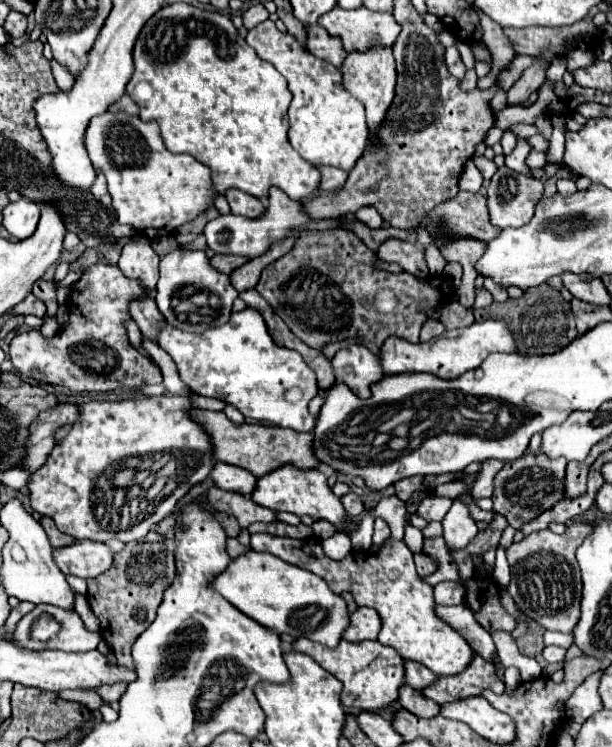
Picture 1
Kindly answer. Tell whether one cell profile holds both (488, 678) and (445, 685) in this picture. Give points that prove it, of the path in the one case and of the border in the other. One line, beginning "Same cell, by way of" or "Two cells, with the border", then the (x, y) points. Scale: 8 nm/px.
Same cell, by way of (478, 682)

